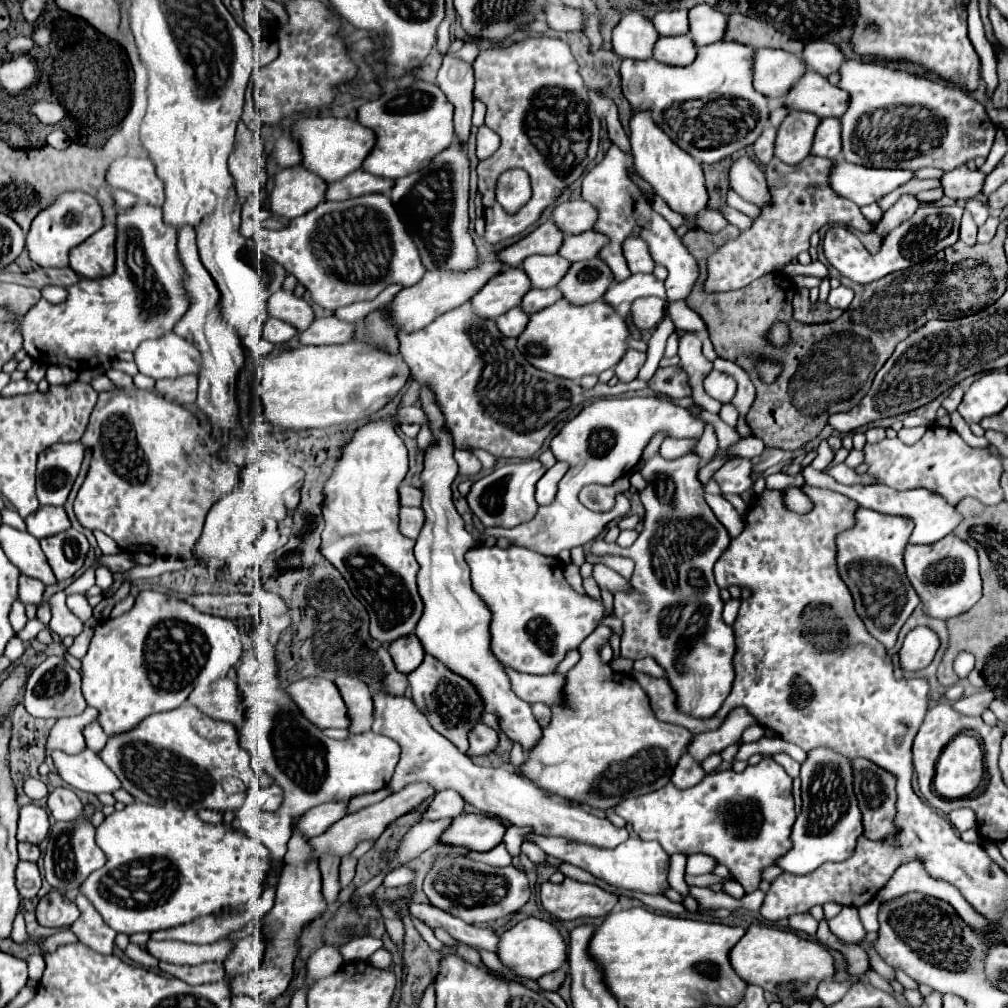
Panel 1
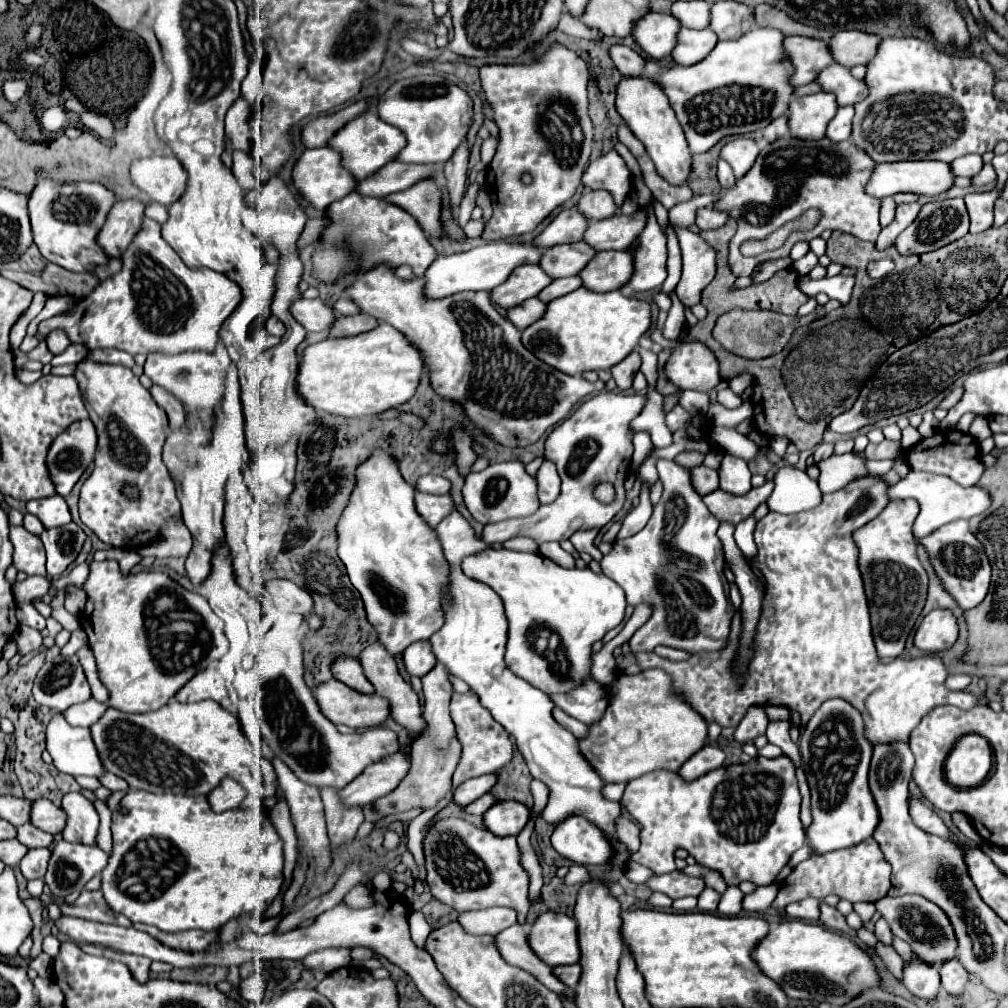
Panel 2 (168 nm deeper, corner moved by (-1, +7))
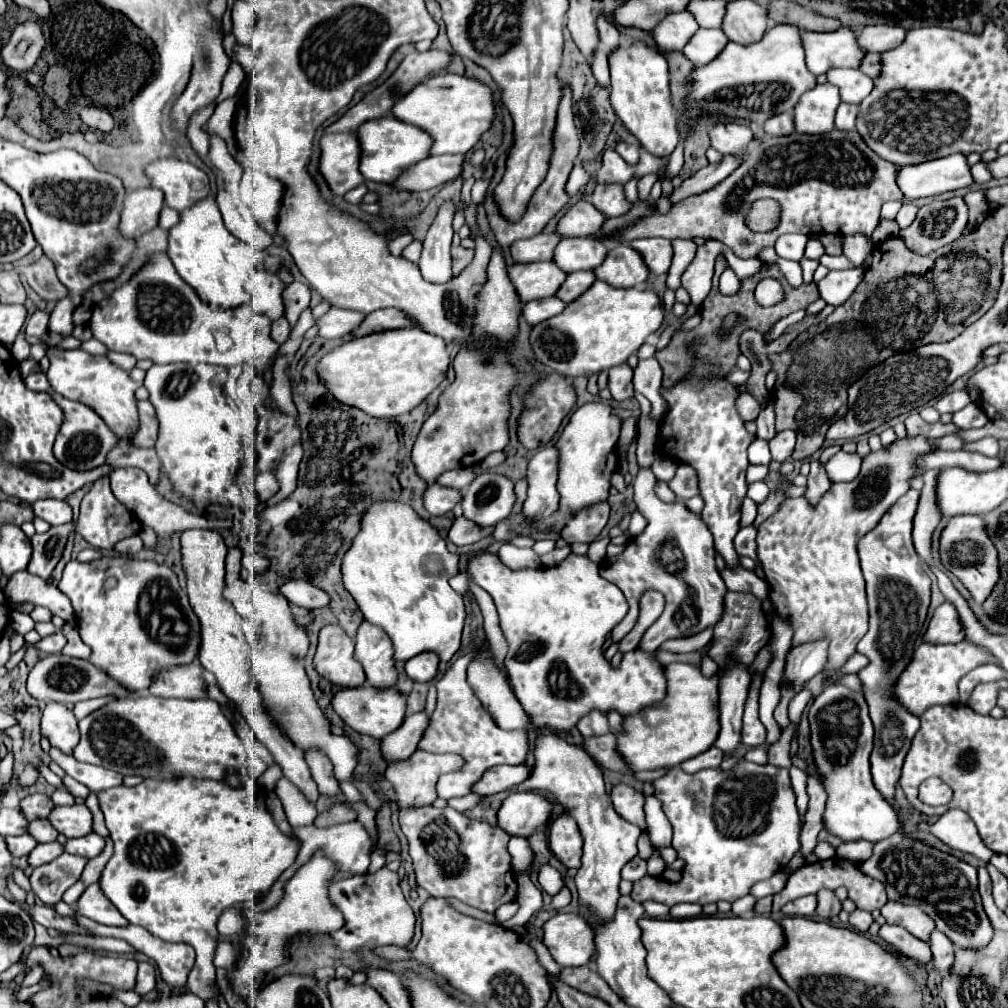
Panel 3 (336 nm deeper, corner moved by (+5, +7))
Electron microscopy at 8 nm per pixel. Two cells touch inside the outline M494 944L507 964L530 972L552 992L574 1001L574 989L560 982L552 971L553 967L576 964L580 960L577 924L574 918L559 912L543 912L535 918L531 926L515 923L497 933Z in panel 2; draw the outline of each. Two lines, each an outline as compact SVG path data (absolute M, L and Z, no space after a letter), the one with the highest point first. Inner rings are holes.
M552 911L539 914L535 922L528 926L527 941L531 951L551 969L576 964L580 960L577 924L574 918L566 914Z
M519 923L508 926L502 932L494 936L495 947L507 964L516 966L530 972L531 975L539 979L539 982L561 996L568 997L574 1001L575 991L568 988L563 982L554 976L554 972L548 964L540 960L529 948L528 926Z

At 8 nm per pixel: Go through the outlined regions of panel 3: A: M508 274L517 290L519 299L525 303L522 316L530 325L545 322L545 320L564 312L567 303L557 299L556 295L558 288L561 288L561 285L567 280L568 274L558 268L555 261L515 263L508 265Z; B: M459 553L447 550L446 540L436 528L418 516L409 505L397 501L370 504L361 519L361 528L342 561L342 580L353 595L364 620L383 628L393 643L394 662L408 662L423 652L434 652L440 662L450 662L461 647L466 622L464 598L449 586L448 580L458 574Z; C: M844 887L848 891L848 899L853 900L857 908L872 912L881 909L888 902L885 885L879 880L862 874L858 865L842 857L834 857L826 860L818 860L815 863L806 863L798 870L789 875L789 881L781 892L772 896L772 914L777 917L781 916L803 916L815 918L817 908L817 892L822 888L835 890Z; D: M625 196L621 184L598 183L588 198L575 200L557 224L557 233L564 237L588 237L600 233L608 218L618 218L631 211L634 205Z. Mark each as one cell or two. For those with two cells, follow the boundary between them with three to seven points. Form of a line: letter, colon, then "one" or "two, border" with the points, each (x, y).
A: two, border (555, 296), (532, 299), (525, 303)
B: one
C: two, border (815, 895), (811, 893), (792, 899), (779, 911), (780, 913)
D: two, border (588, 197), (597, 208), (607, 219)

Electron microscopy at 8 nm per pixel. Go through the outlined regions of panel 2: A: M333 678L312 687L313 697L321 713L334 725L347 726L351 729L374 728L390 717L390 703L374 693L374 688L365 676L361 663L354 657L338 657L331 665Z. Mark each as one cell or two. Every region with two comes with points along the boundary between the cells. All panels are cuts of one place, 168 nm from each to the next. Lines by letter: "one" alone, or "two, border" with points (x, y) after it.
A: two, border (333, 677), (338, 678), (357, 691), (367, 694), (374, 693)

